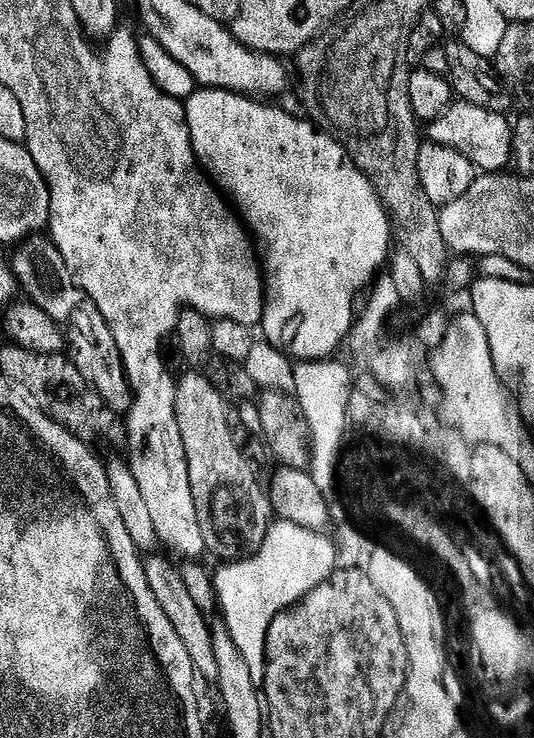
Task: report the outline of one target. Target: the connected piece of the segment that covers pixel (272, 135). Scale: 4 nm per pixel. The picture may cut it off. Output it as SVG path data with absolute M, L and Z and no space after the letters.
M201 87L186 100L184 109L190 126L190 138L194 146L196 161L210 177L217 189L234 205L241 221L246 225L249 233L254 237L255 247L262 257L262 275L264 277L264 328L263 339L273 344L279 352L286 353L289 358L297 361L322 360L333 355L332 351L340 343L349 339L354 323L354 308L352 303L360 291L363 293L381 275L382 269L389 263L390 253L394 248L394 233L392 223L388 221L388 212L382 206L378 194L359 174L344 176L344 164L346 165L346 153L342 145L333 136L320 131L311 120L291 116L280 108L271 108L271 103L261 102L256 98L249 98L244 94L225 92L218 88Z

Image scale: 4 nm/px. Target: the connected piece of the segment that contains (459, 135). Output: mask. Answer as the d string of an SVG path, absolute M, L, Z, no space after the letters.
M453 102L437 120L431 121L426 128L426 136L431 143L441 144L452 150L458 150L477 169L484 174L500 174L513 163L512 130L513 125L502 113L492 108L483 108L463 102Z

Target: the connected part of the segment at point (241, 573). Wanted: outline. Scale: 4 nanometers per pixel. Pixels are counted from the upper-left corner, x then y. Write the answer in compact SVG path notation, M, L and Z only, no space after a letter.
M277 519L269 528L266 538L253 556L244 560L233 560L215 569L214 583L218 612L222 622L234 638L234 646L242 653L250 669L250 678L257 686L264 683L266 670L266 634L270 622L282 610L296 604L320 581L330 578L337 571L336 545L331 535L303 528L294 522Z

